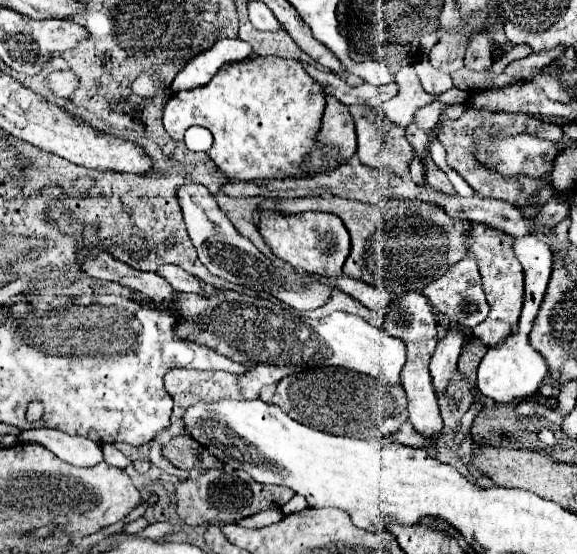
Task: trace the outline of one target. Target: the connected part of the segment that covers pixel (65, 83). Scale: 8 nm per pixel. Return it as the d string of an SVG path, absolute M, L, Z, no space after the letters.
M55 71L47 77L47 87L55 97L69 97L77 85L79 81L71 71Z

